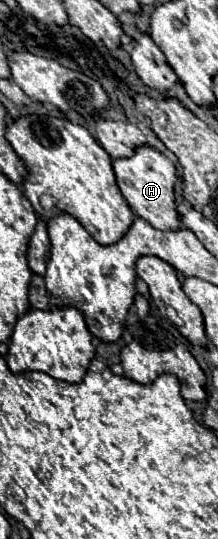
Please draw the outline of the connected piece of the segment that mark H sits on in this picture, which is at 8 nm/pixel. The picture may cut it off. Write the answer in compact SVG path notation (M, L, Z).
M137 146L133 156L129 158L115 158L113 170L117 178L117 186L129 204L129 208L135 212L135 216L147 220L151 226L159 230L177 230L179 228L179 214L175 206L175 194L173 186L177 180L175 164L161 152L153 150L151 146Z

